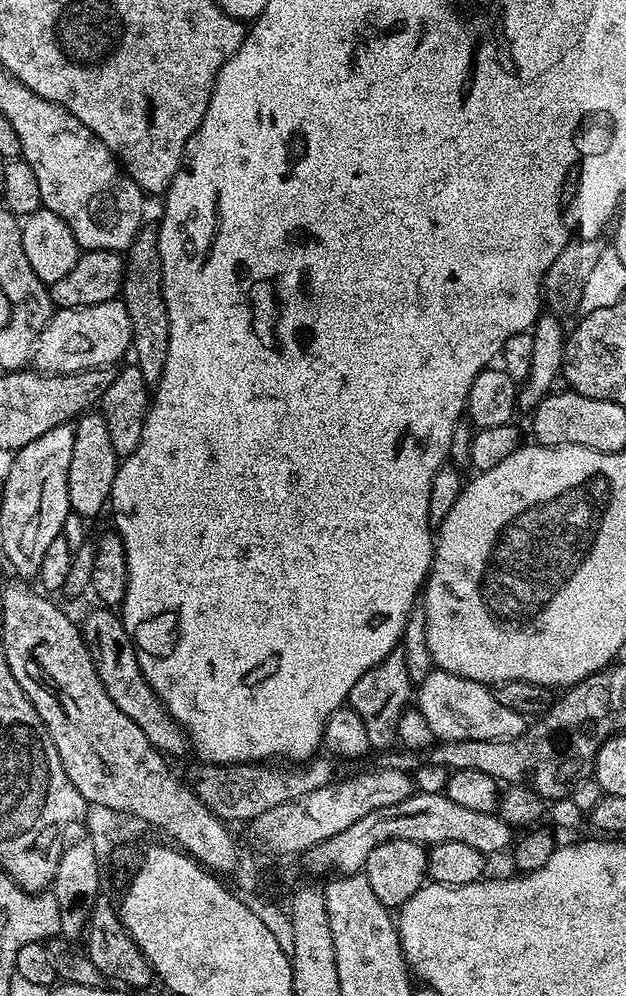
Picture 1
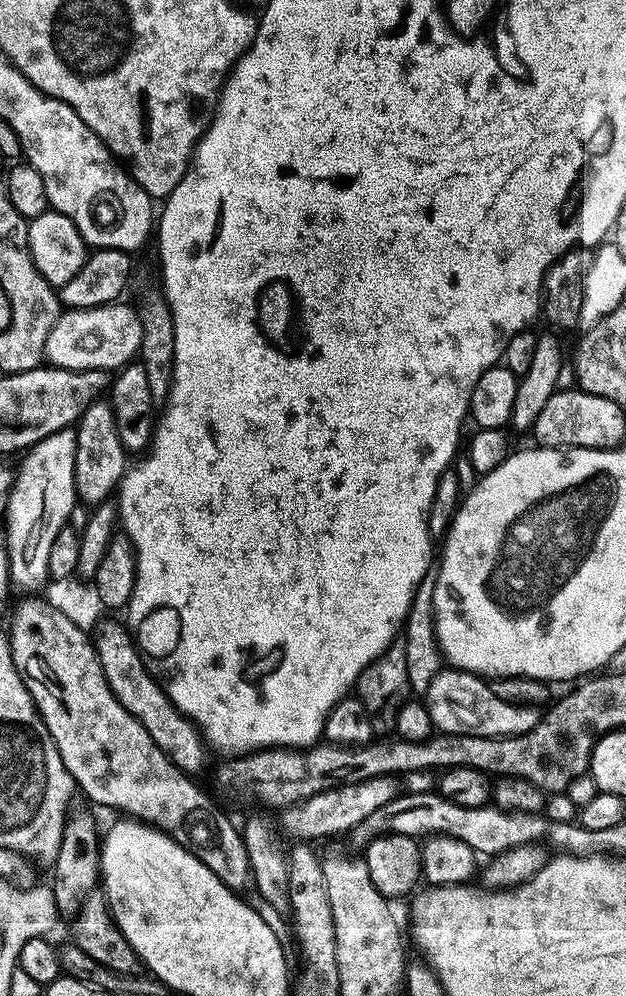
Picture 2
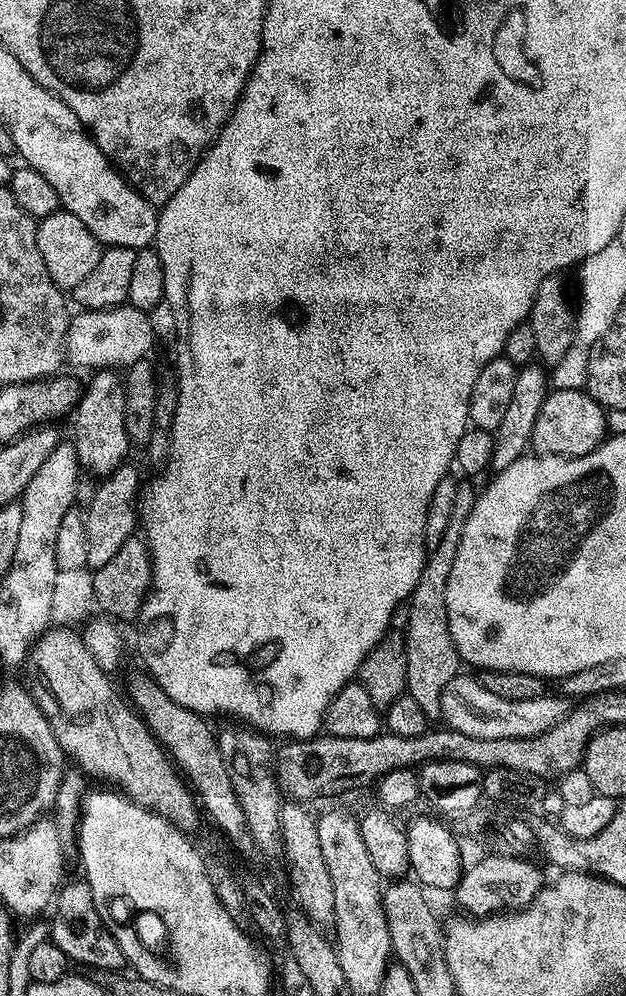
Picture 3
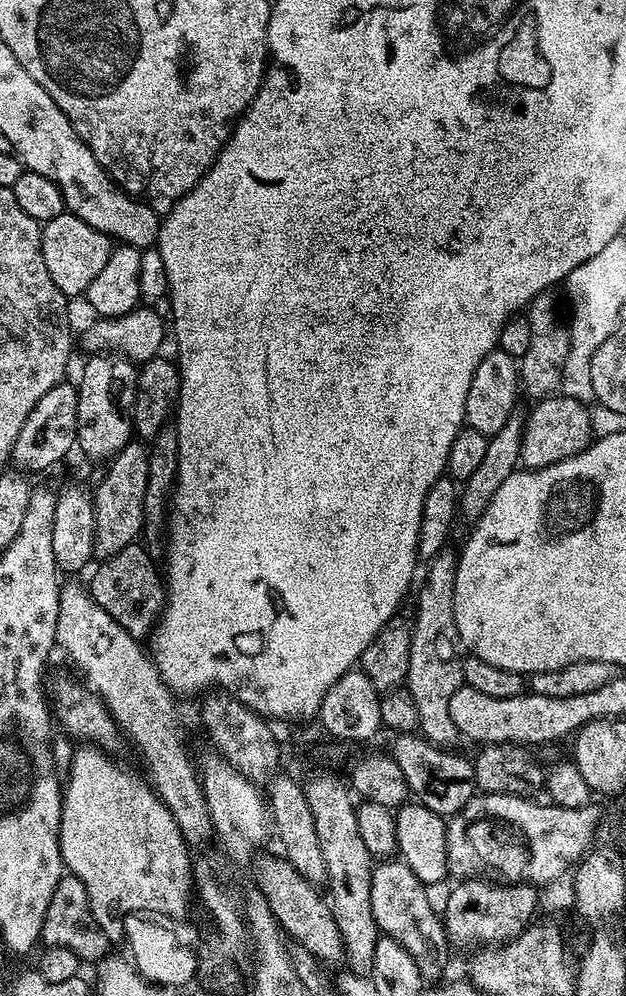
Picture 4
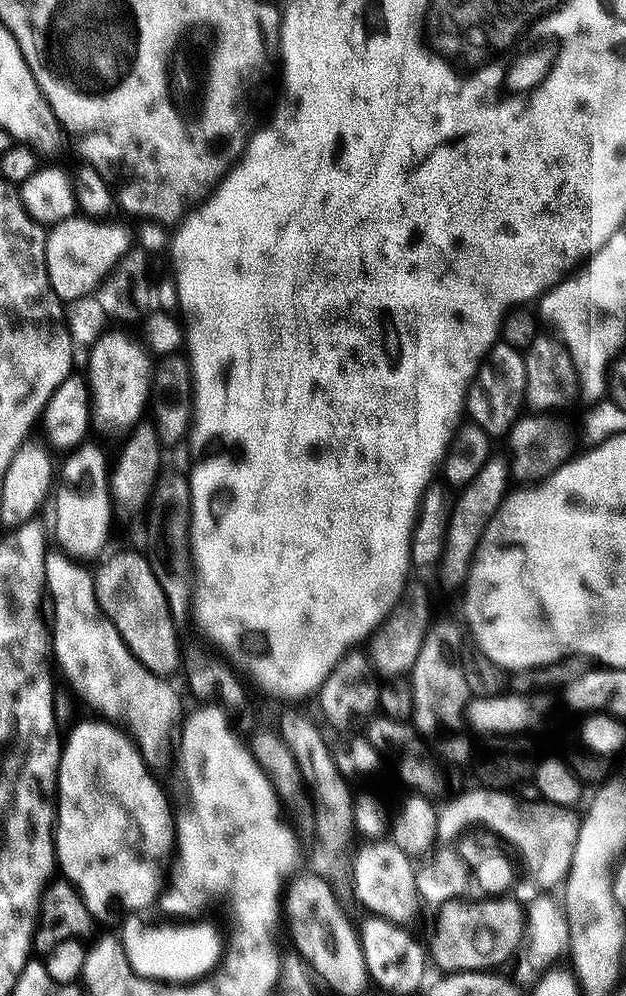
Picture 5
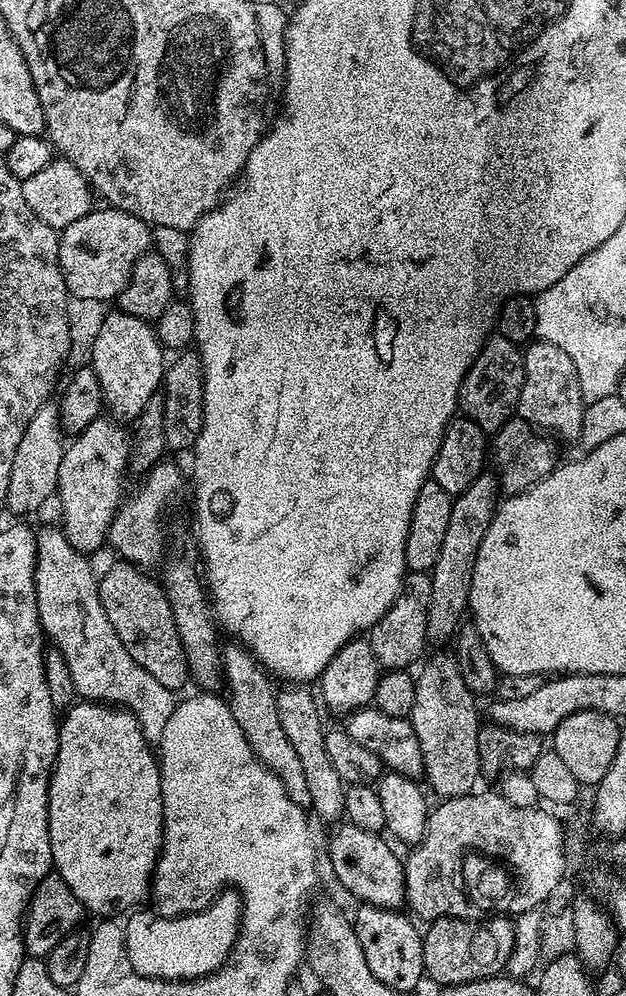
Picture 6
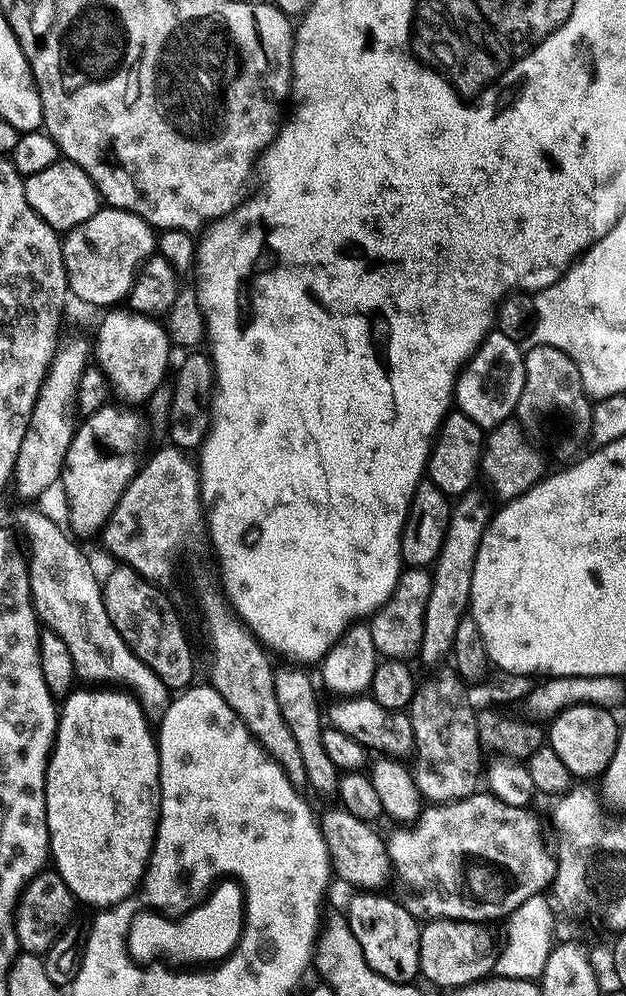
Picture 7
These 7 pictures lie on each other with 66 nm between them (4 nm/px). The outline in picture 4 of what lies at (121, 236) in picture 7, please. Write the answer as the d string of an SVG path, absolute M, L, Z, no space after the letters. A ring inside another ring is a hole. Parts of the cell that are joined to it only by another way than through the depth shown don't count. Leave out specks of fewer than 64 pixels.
M65 210L58 218L43 221L40 229L42 238L42 258L46 258L46 270L50 270L50 278L54 278L54 286L64 292L65 297L82 296L87 293L90 282L102 271L102 266L110 258L114 247L113 241L94 226L82 222Z

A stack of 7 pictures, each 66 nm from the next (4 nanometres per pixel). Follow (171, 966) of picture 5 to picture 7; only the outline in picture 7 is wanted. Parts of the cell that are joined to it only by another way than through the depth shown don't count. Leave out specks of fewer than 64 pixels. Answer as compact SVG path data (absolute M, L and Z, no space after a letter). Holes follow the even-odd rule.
M221 879L194 910L180 920L170 920L152 910L137 911L128 931L128 952L137 963L148 964L166 956L177 965L214 964L228 956L240 943L246 919L244 890L239 881Z

